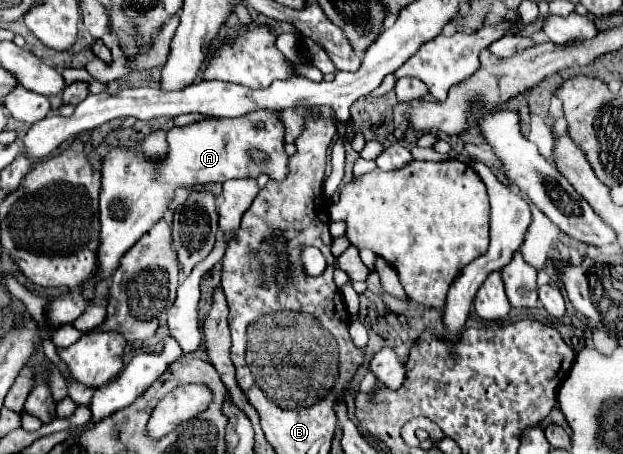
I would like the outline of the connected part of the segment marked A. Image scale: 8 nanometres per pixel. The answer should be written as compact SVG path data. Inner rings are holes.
M257 109L239 119L227 117L207 117L197 123L185 127L173 127L167 131L167 153L161 159L147 159L141 149L133 147L111 147L103 159L101 175L103 187L99 195L99 219L101 219L101 245L99 245L99 275L83 285L81 291L89 293L67 293L59 295L49 305L49 323L63 325L73 323L89 303L91 289L97 287L99 281L111 277L111 273L119 267L119 261L131 245L137 243L157 221L165 217L169 211L175 191L179 187L193 189L197 185L223 183L225 179L257 179L261 173L269 175L273 181L287 179L289 155L285 153L285 127L281 121L281 111ZM253 121L263 123L263 129L251 129ZM249 149L261 149L269 155L265 165L253 165L249 161Z

